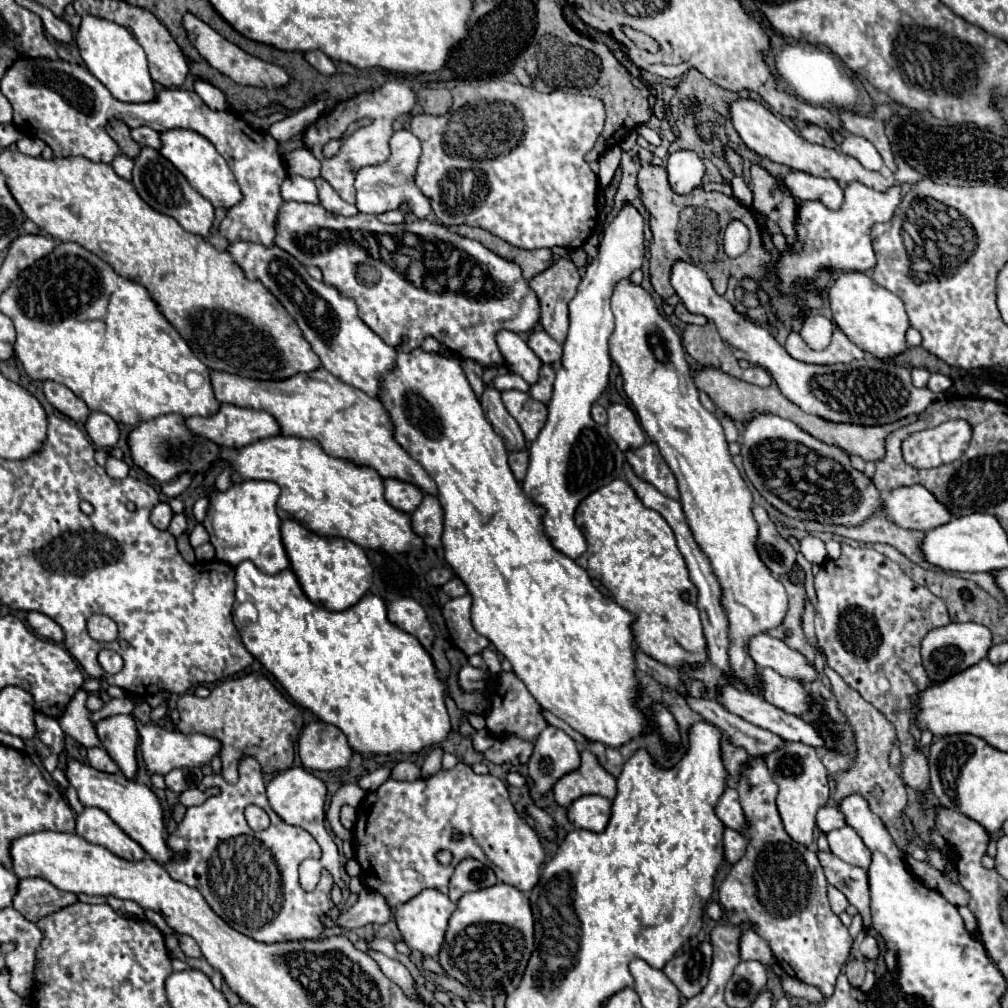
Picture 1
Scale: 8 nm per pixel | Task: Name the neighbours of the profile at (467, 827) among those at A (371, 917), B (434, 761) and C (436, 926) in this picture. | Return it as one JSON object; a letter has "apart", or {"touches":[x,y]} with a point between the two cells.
{"A":{"touches":[382,895]},"B":{"touches":[431,775]},"C":{"touches":[419,893]}}

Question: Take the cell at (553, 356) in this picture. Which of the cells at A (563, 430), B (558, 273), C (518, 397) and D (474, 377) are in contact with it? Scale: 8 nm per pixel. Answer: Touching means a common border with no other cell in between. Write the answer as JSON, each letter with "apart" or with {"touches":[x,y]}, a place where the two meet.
{"A":{"touches":[561,357]},"B":{"touches":[550,336]},"C":"apart","D":"apart"}

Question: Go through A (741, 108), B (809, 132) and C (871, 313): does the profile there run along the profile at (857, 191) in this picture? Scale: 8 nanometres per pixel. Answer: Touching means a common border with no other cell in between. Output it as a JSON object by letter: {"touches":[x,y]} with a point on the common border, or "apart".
{"A":{"touches":[868,185]},"B":"apart","C":{"touches":[852,271]}}

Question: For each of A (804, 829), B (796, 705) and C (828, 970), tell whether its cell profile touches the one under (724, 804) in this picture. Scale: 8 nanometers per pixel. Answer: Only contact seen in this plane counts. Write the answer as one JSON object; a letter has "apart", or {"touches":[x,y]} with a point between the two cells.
{"A":"apart","B":"apart","C":{"touches":[742,810]}}

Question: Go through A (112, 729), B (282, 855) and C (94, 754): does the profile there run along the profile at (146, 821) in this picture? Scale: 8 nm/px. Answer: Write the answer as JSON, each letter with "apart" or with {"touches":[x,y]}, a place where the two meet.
{"A":{"touches":[125,775]},"B":{"touches":[174,851]},"C":{"touches":[99,769]}}

